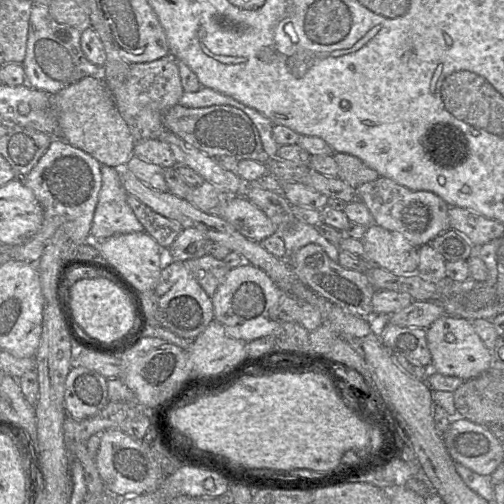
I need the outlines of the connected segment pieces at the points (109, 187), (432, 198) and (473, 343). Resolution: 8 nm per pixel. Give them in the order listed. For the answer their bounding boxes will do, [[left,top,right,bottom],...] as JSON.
[[90,165,145,242],[356,176,451,247],[426,314,494,381]]

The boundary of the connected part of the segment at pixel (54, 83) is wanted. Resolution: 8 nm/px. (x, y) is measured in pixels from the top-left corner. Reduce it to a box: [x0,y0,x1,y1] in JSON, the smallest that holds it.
[22,5,103,96]

